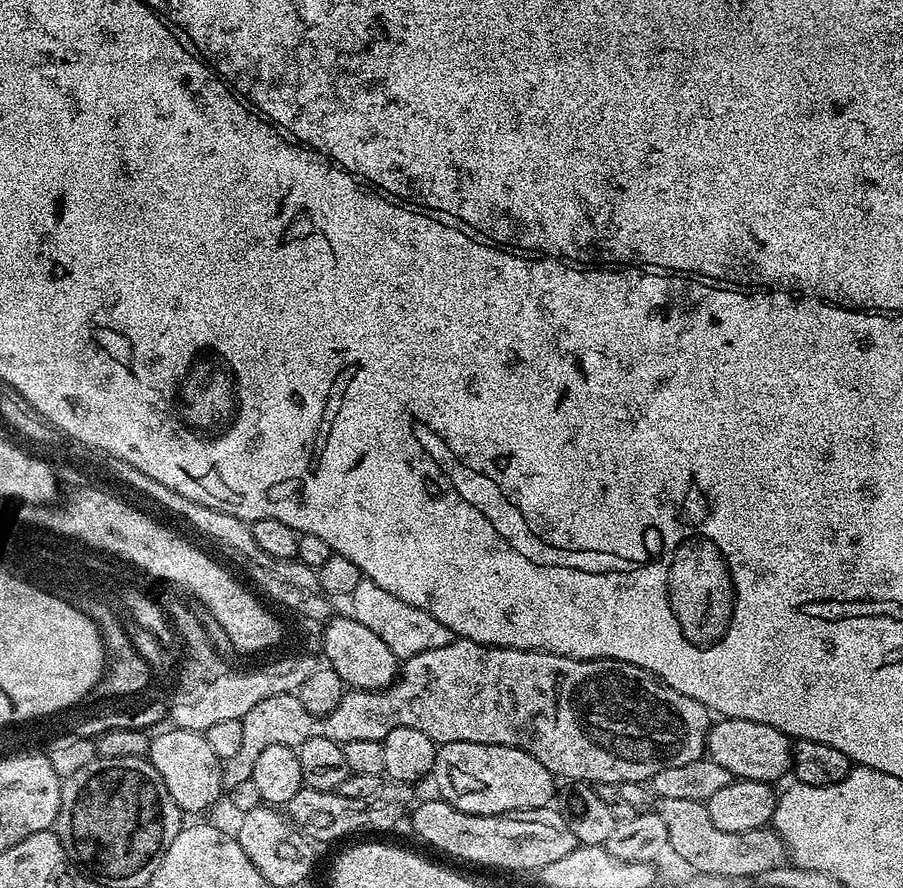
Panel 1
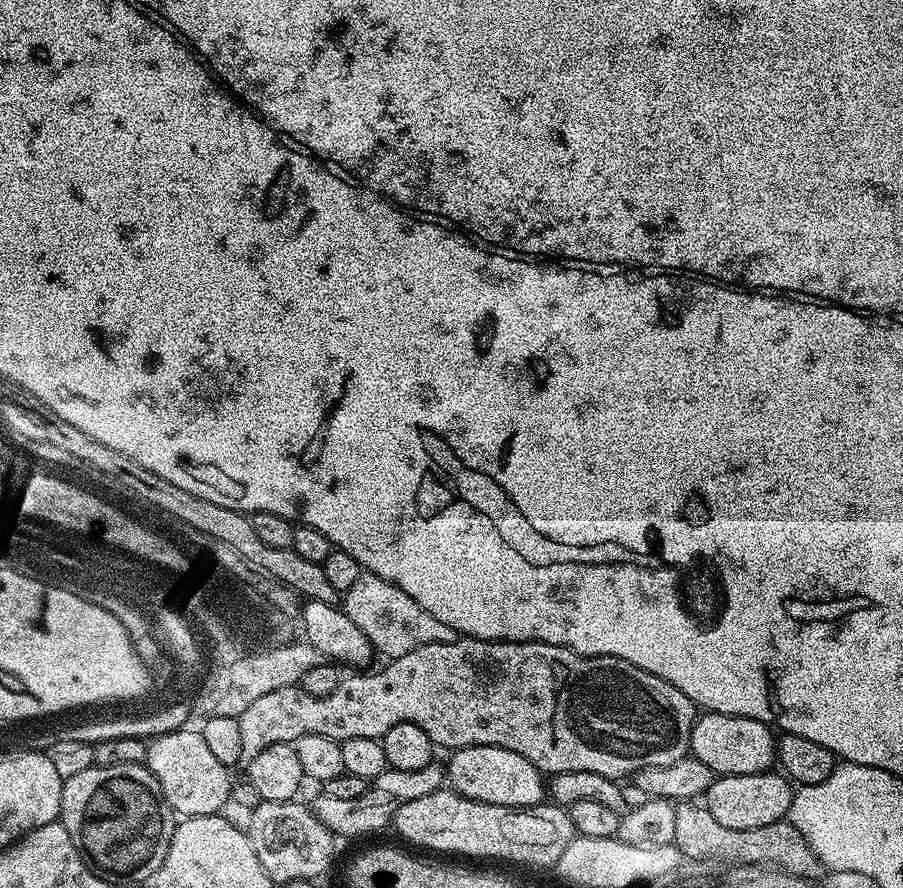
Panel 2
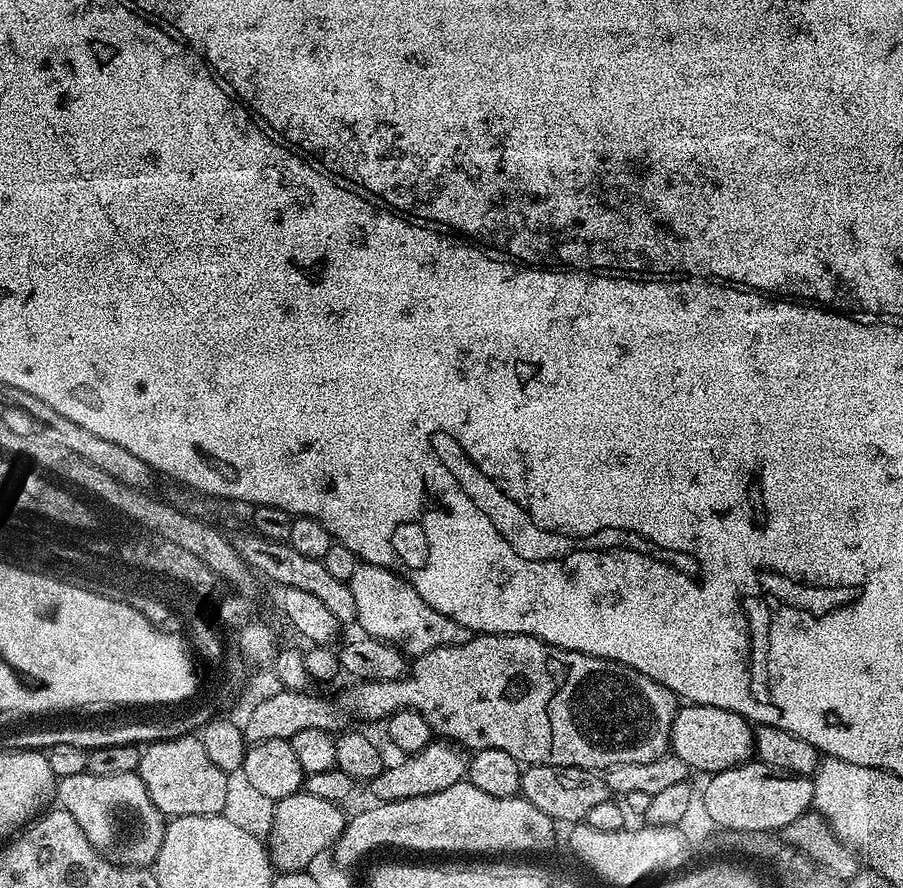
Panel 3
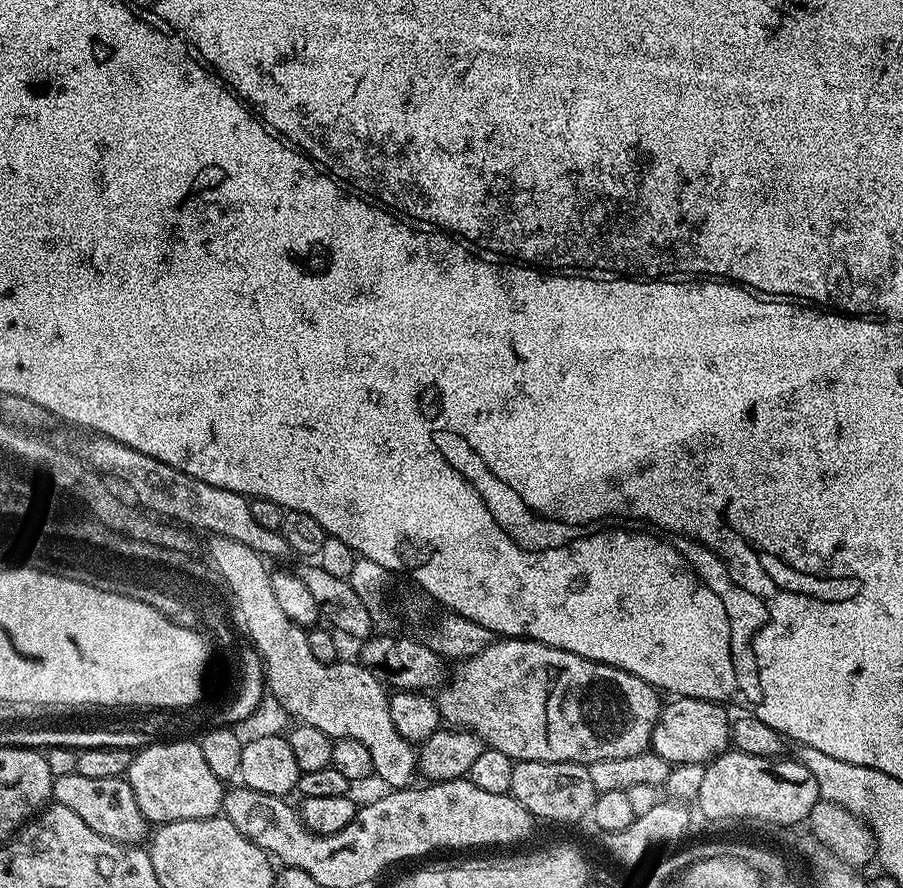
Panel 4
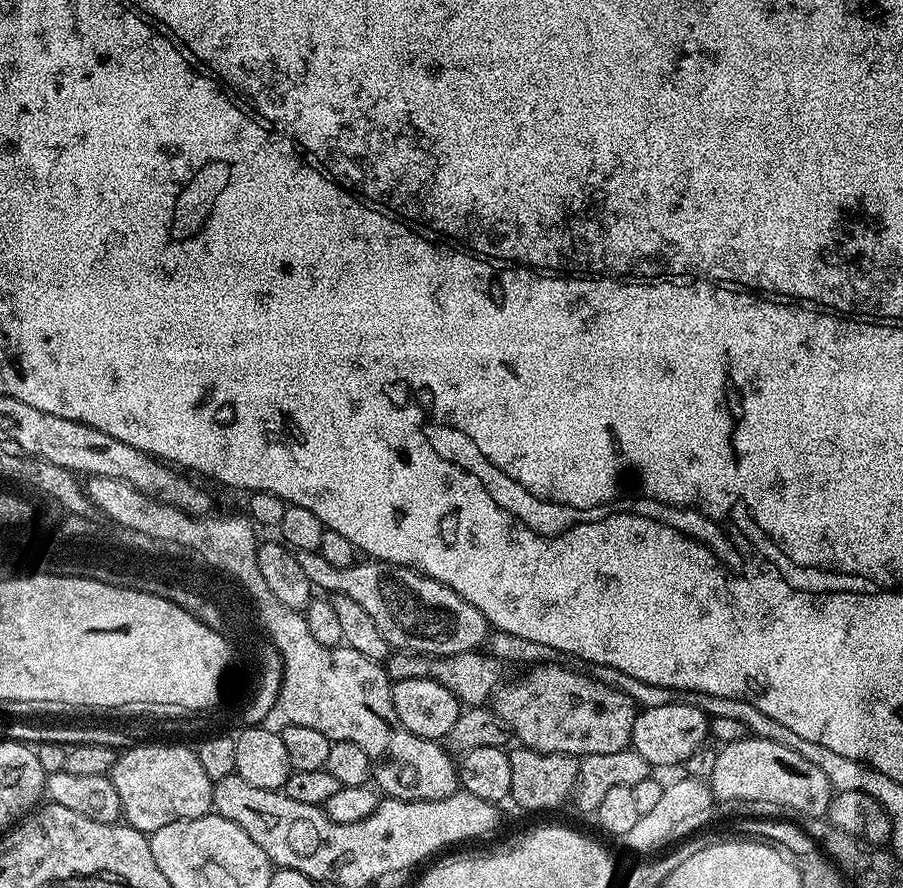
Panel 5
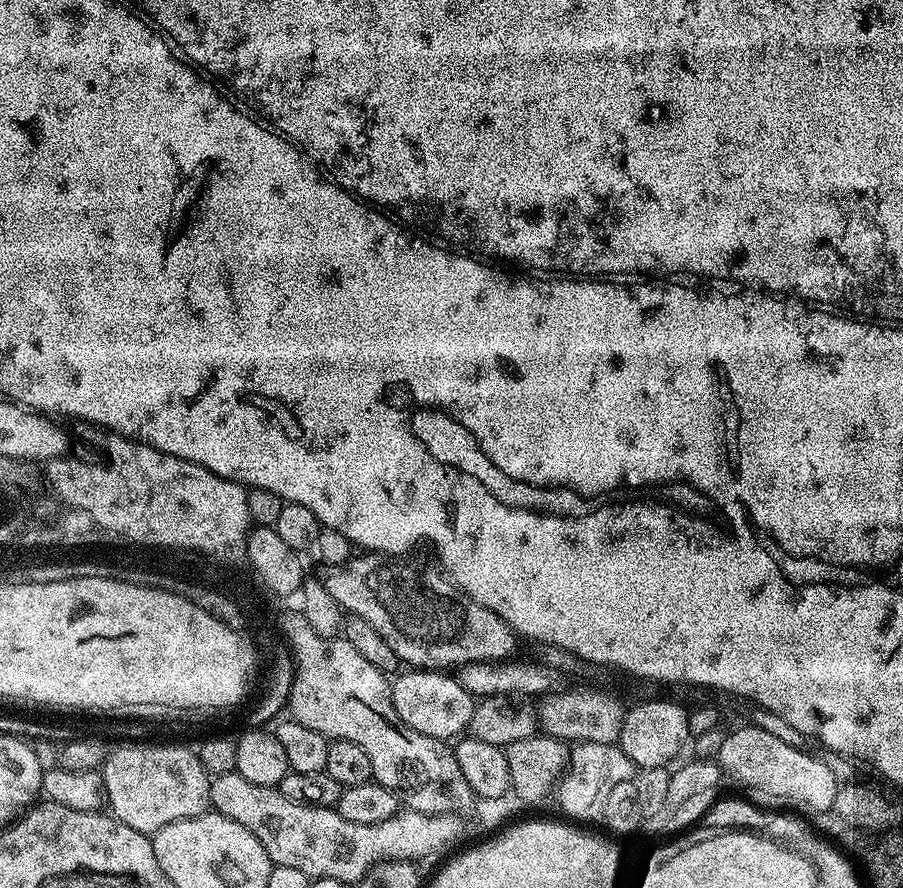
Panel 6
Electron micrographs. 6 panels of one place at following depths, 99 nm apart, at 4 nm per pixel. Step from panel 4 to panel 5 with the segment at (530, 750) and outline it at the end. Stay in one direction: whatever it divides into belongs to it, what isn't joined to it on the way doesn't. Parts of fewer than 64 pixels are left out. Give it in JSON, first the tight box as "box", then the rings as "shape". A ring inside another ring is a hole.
{"box":[494,663,638,758],"shape":[[[541,663],[529,667],[525,676],[501,683],[494,693],[494,711],[501,724],[516,736],[521,745],[536,752],[566,754],[583,758],[590,754],[614,754],[632,743],[632,731],[638,715],[638,705],[622,690],[603,685],[593,676],[575,672],[563,663]]]}

